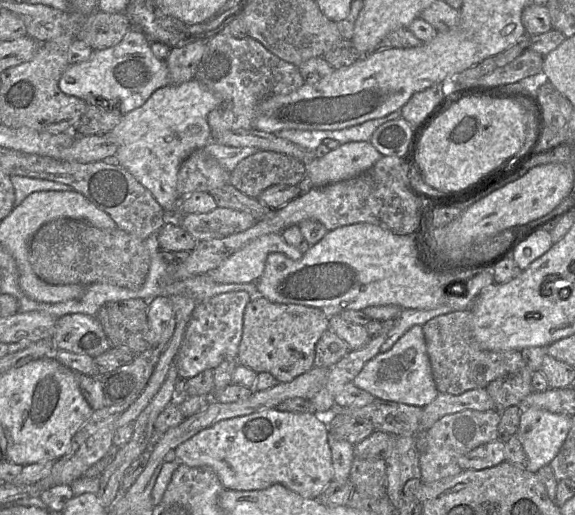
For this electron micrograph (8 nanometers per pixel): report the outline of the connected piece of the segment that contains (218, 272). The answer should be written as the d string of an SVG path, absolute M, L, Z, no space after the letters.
M270 233L246 244L207 273L217 283L257 282L264 273L268 255L276 252L292 260L298 260L304 254L289 245L282 233Z

